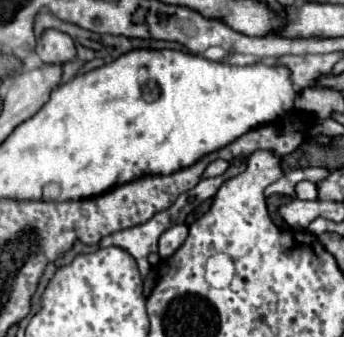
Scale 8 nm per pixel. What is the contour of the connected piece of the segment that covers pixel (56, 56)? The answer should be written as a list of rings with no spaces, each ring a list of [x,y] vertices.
[[[47,29],[39,37],[35,51],[43,63],[67,63],[77,55],[73,39],[57,29]]]

